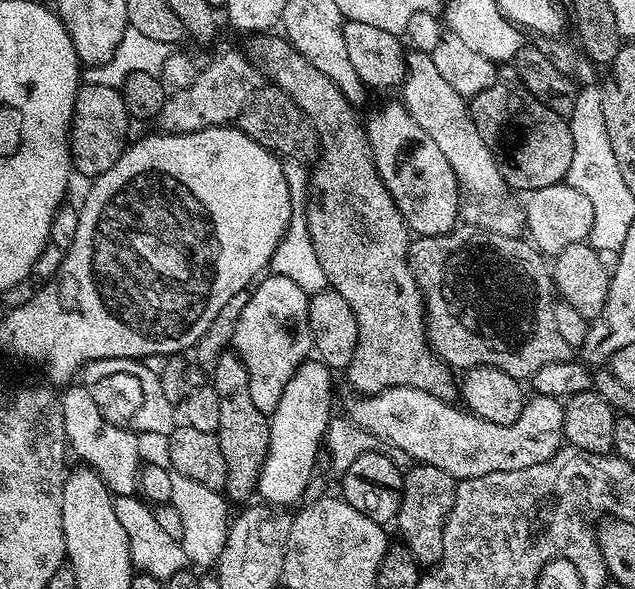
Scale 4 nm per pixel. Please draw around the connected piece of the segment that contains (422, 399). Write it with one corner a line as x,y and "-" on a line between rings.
390,388
384,392
378,392
375,396
359,396
351,404
350,423
356,429
362,429
372,437
380,436
388,440
395,448
400,448
407,456
413,456
413,460
432,464
445,474
455,477
456,481
469,478
481,478
485,474
504,472
505,470
525,470
529,466
537,466
541,462
551,460
556,452
564,447
563,413
564,405
556,397
532,395
524,403
521,412
521,420
512,424
498,424
489,422
485,418
476,416
462,407
454,408
454,403
437,398
425,390
416,388

